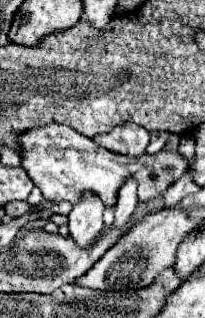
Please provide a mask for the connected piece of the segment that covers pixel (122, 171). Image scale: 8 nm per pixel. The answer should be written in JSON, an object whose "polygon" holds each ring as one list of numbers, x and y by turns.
{"polygon":[[61,125,41,127,29,133,31,135,25,135,25,151,21,151,21,163,47,201,69,201,75,205,83,193,89,191,95,193,105,207,113,207,117,203,121,185,127,179,135,179,139,203,149,203,161,197,167,187,173,185,189,169,187,161,179,153,159,151,155,155,129,159,125,155,105,151,103,147,95,147,93,139,85,139,83,135,77,135,75,131,69,131,69,127]]}

